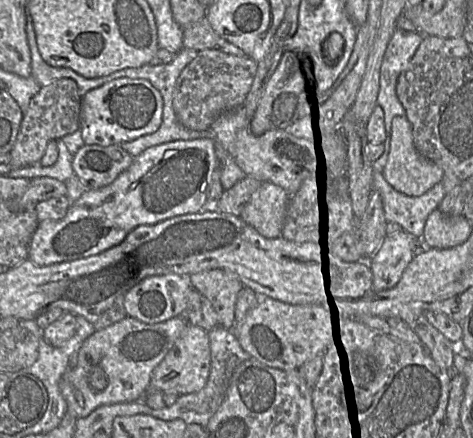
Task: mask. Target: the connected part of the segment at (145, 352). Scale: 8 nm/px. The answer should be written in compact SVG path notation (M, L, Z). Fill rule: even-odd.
M127 316L95 331L82 344L76 366L60 379L59 387L67 405L67 414L80 419L104 405L141 400L149 388L152 371L187 324L184 316L156 324L145 324Z

